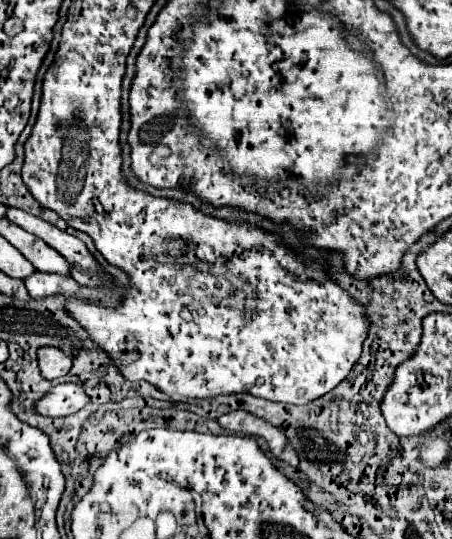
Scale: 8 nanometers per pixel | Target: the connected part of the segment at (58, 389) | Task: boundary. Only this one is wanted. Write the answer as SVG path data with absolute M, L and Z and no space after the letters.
M56 384L40 400L34 402L34 410L42 416L68 416L78 412L90 402L78 384Z

